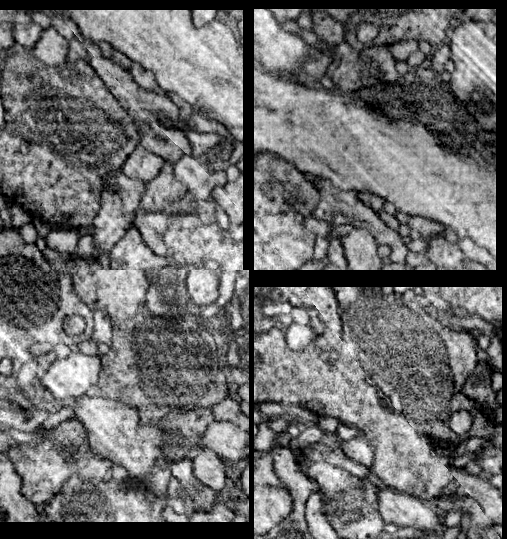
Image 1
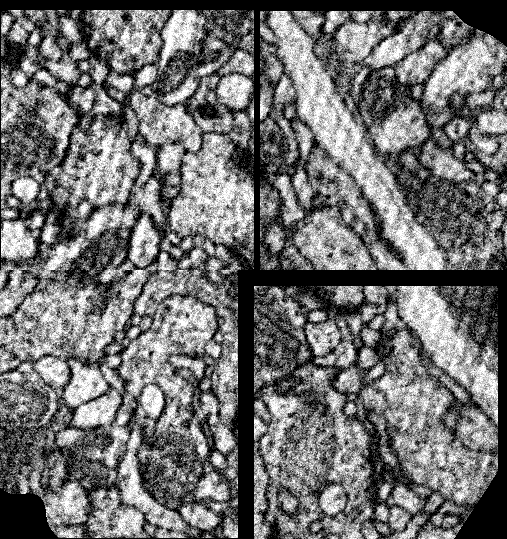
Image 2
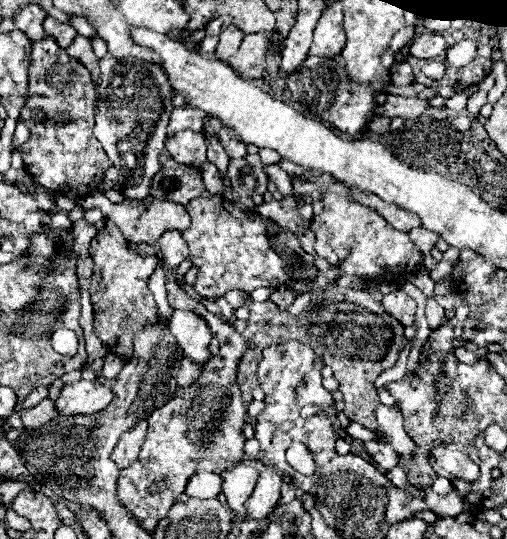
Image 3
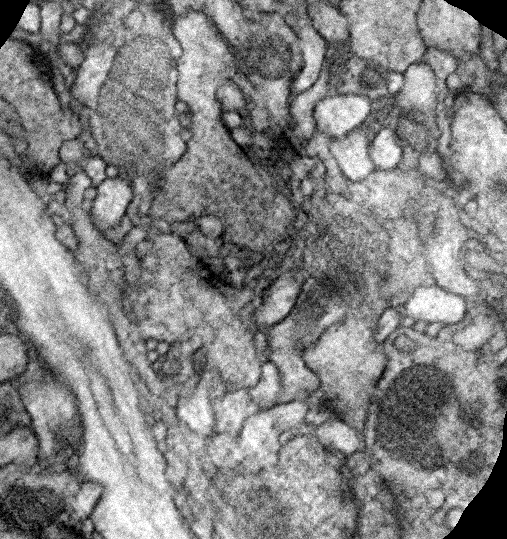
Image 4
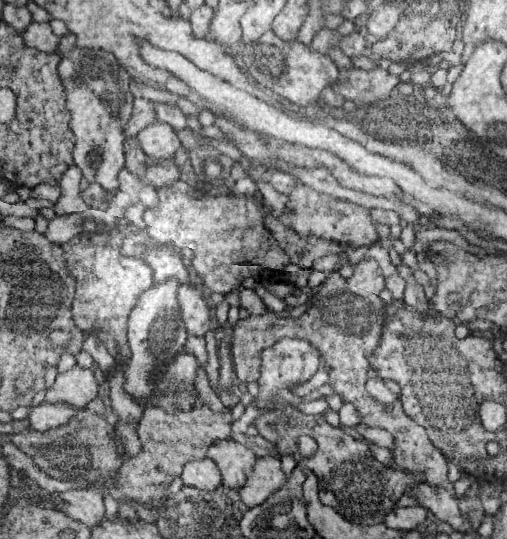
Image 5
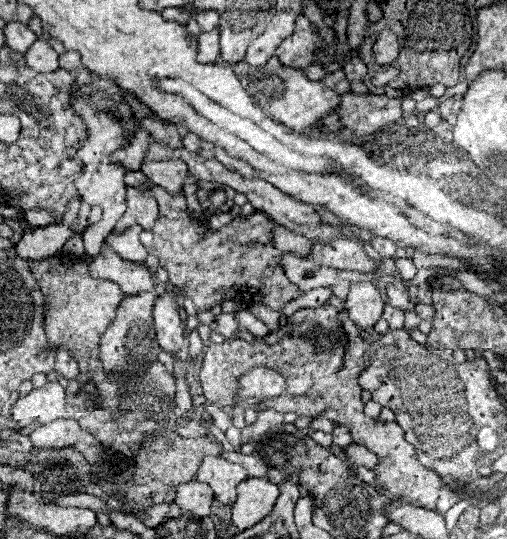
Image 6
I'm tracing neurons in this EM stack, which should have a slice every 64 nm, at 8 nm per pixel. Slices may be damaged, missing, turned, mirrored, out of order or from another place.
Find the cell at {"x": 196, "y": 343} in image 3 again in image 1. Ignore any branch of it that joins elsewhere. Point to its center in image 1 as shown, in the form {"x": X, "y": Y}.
{"x": 203, "y": 275}

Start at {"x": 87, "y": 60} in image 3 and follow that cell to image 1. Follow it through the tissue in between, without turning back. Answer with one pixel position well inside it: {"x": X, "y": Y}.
{"x": 52, "y": 50}

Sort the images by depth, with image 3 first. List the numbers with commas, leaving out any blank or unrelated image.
3, 2, 5, 6, 4, 1

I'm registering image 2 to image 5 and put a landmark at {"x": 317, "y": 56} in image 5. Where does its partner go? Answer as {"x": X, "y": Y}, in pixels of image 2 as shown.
{"x": 418, "y": 113}

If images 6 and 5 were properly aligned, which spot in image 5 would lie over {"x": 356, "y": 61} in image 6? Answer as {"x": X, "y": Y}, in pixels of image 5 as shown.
{"x": 351, "y": 32}

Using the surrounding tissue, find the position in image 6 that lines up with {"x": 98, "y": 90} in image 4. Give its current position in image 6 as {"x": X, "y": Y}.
{"x": 465, "y": 381}

